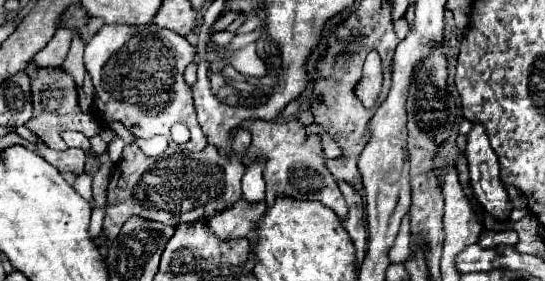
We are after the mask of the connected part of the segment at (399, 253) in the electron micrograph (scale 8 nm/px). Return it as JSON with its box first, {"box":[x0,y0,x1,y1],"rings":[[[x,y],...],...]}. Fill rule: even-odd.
{"box":[388,215,412,263],"rings":[[[405,215],[400,225],[400,232],[396,236],[396,242],[390,248],[390,252],[388,252],[388,258],[390,258],[391,263],[403,263],[410,256],[410,252],[412,252],[410,240],[412,240],[410,218],[409,215]]]}

